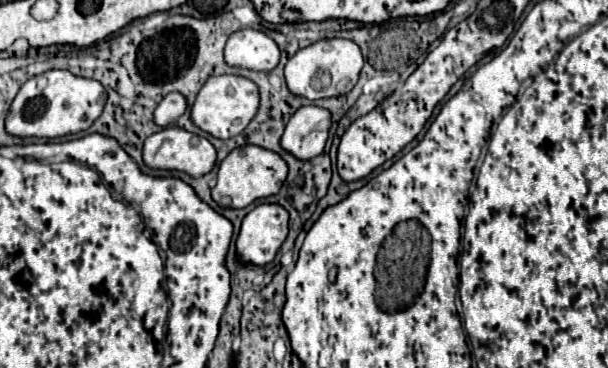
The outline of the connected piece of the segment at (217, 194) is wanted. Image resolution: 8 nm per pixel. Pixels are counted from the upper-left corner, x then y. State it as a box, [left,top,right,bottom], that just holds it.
[212,146,288,208]

